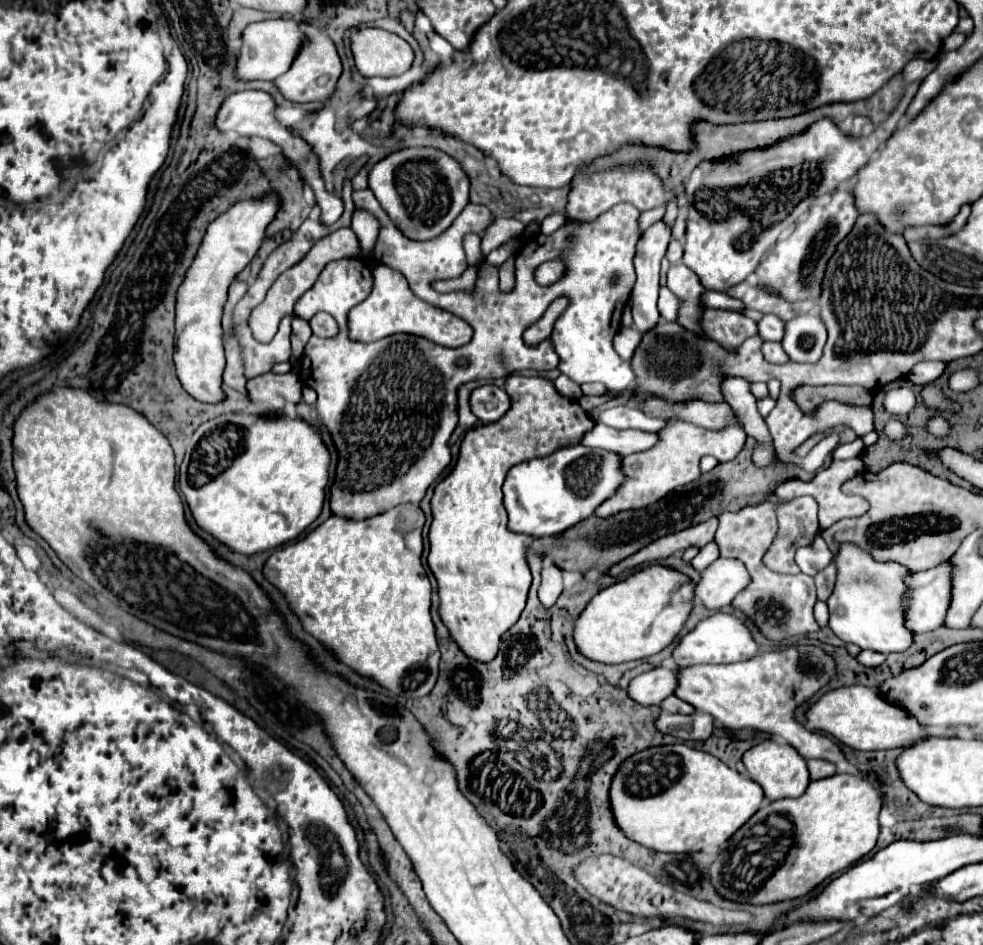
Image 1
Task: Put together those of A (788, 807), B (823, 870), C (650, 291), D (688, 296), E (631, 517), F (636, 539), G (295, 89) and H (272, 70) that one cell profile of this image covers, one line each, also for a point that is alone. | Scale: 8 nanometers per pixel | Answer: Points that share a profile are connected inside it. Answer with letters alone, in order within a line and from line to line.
A B
C
D
E F
G
H

